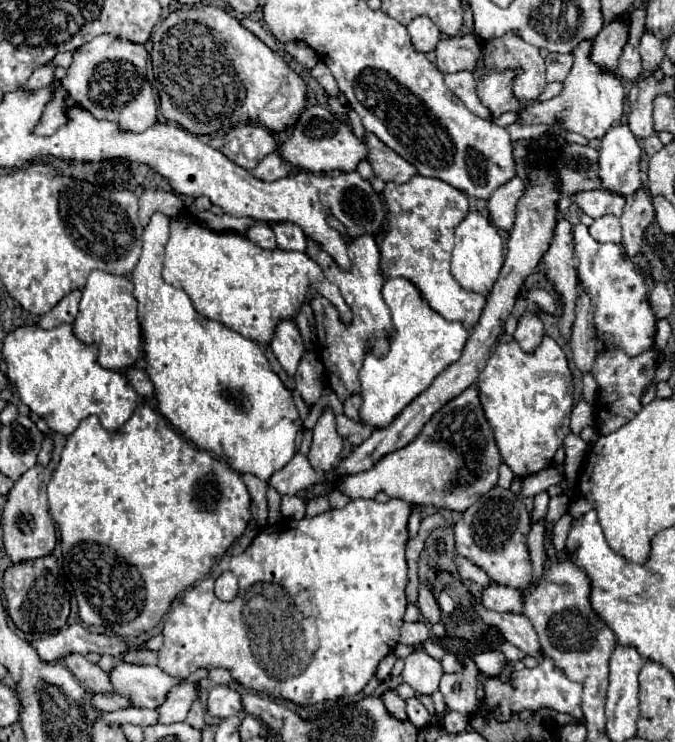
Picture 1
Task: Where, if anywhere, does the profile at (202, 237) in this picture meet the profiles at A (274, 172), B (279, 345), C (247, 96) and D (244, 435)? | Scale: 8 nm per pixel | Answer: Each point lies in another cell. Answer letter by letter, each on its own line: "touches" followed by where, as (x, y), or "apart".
A: apart
B: touches (275, 325)
C: apart
D: touches (191, 299)

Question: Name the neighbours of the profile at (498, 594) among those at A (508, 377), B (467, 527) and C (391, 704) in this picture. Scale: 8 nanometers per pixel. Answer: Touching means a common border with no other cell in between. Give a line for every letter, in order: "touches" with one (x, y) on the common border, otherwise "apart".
A: apart
B: touches (508, 586)
C: apart

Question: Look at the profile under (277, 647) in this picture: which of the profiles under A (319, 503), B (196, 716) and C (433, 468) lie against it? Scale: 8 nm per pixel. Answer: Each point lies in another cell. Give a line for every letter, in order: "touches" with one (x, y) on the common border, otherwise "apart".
A: touches (318, 514)
B: apart
C: touches (404, 500)

